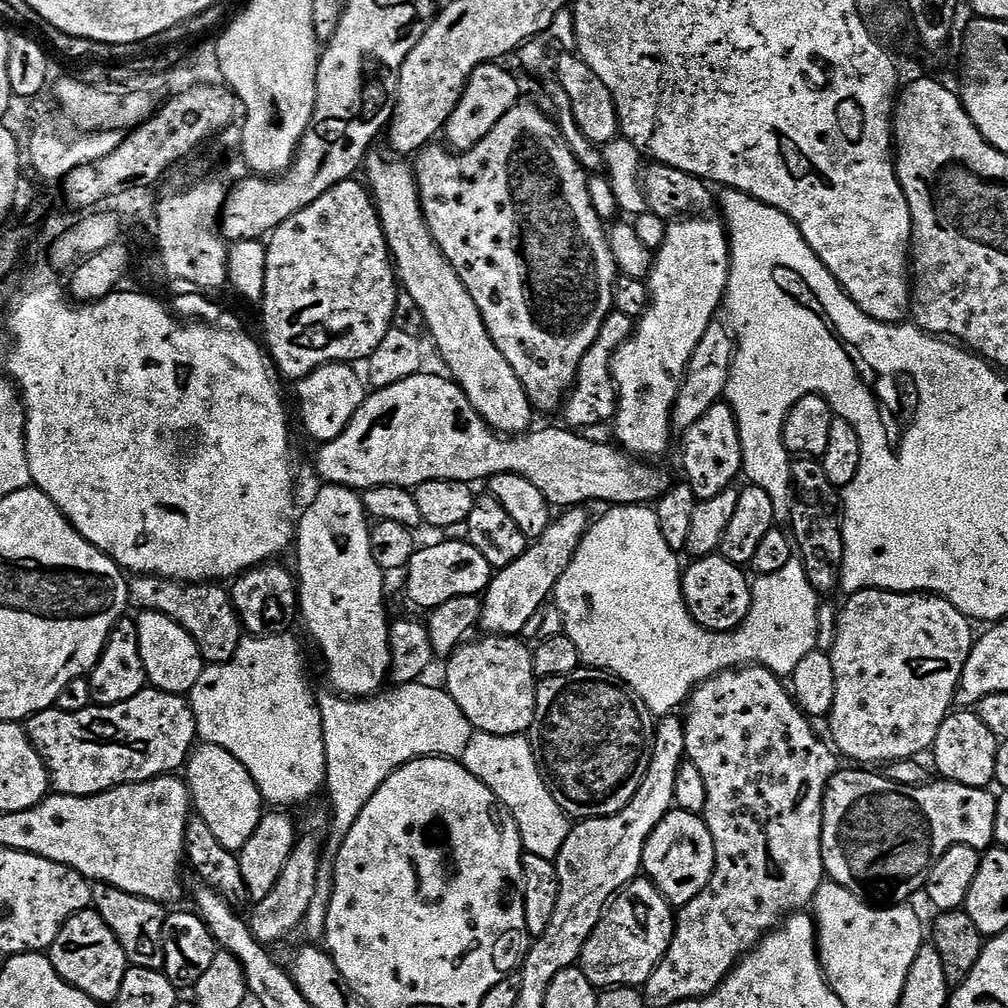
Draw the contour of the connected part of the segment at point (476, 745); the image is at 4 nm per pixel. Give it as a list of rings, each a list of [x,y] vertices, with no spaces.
[[[473,731],[462,763],[467,772],[474,774],[474,778],[482,781],[496,795],[514,818],[523,851],[555,861],[562,850],[562,842],[566,842],[568,837],[570,817],[564,813],[562,806],[558,806],[558,802],[554,802],[554,794],[550,794],[540,773],[531,739],[527,735],[495,736]]]

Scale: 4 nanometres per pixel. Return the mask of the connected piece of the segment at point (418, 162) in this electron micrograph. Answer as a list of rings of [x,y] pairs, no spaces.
[[[527,102],[516,104],[510,109],[506,118],[502,118],[502,122],[498,122],[498,126],[494,126],[494,130],[490,130],[490,134],[486,134],[486,138],[482,138],[482,142],[478,142],[478,146],[470,150],[457,152],[444,146],[439,148],[438,145],[439,143],[436,142],[429,144],[414,160],[414,171],[420,191],[420,205],[424,210],[430,234],[442,250],[444,257],[450,262],[450,266],[458,270],[458,278],[462,278],[466,290],[470,290],[470,298],[474,298],[486,322],[486,330],[490,330],[490,338],[494,338],[494,346],[502,350],[502,358],[506,358],[514,374],[518,374],[533,409],[537,413],[559,413],[576,382],[576,375],[580,370],[580,363],[586,350],[594,346],[594,340],[598,338],[606,318],[613,312],[615,305],[618,279],[616,256],[612,253],[612,247],[608,241],[605,221],[601,220],[600,215],[596,213],[594,202],[590,198],[589,173],[584,170],[576,160],[575,154],[571,152],[566,138],[560,132],[557,121],[551,115],[548,117],[542,109],[535,108],[534,105],[527,104]]]

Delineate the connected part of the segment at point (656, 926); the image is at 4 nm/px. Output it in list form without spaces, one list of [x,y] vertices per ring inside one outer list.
[[[637,878],[621,888],[604,910],[604,916],[594,926],[593,933],[581,951],[578,966],[590,978],[597,990],[606,988],[640,988],[654,974],[660,959],[666,954],[672,936],[676,932],[674,909],[666,897],[654,887],[651,880]]]

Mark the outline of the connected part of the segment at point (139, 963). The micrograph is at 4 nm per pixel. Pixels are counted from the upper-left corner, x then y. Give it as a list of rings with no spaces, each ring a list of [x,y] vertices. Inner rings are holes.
[[[92,884],[92,908],[114,930],[129,965],[133,968],[161,970],[164,967],[164,917],[165,905],[147,900],[109,884]]]

